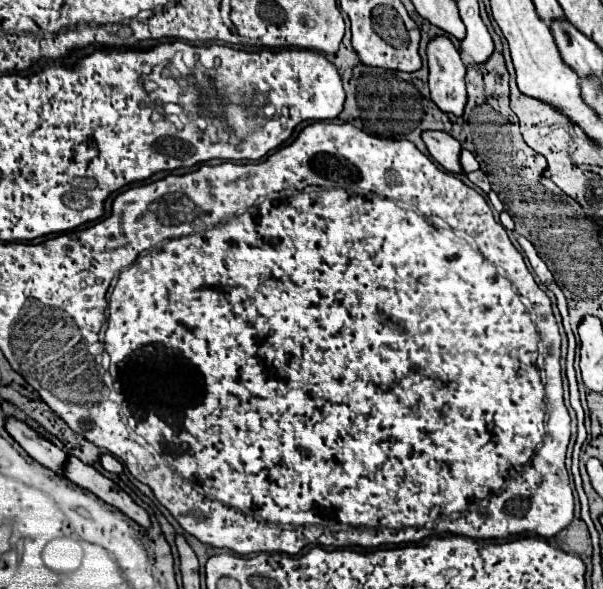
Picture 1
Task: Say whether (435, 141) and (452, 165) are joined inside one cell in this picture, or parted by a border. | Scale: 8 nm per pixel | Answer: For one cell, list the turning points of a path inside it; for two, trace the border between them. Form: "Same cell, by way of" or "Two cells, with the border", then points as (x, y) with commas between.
Same cell, by way of (445, 151)

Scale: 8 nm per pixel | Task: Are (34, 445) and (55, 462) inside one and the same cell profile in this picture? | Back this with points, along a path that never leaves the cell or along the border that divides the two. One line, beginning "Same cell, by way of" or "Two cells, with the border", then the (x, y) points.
Same cell, by way of (44, 456)

